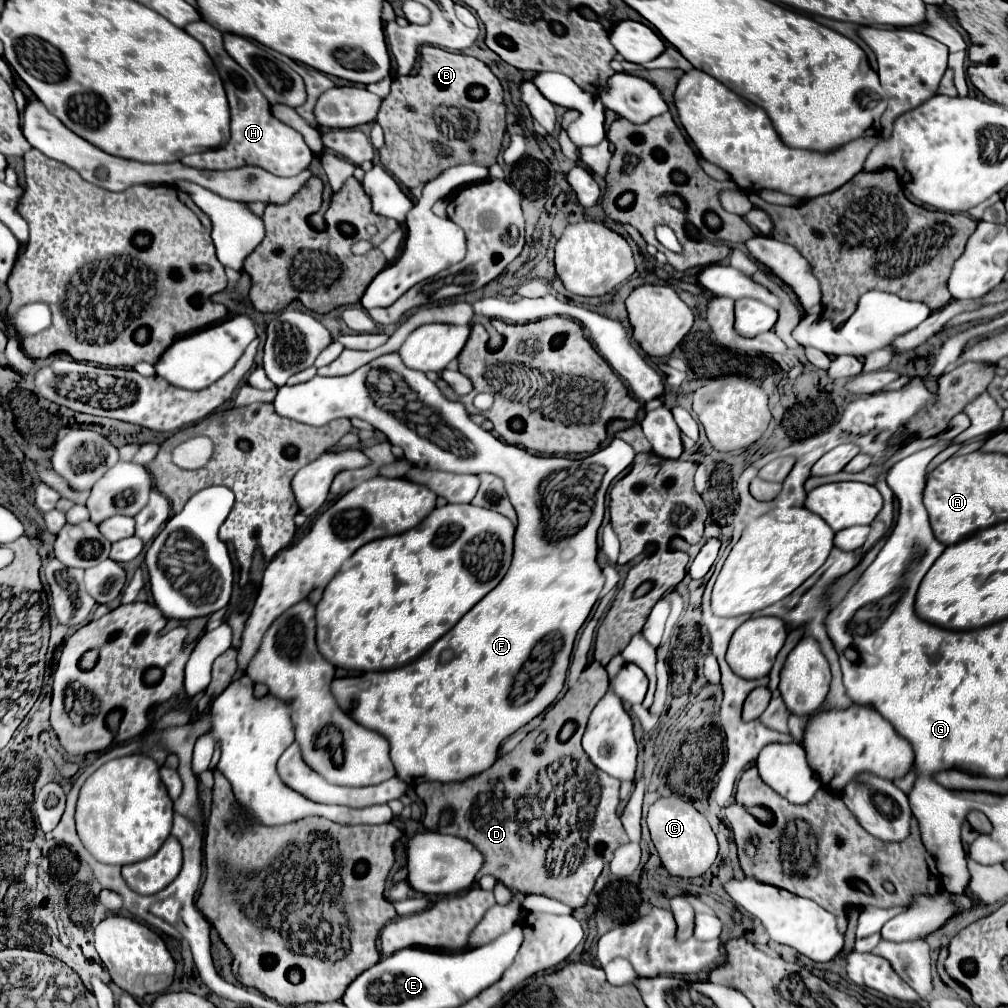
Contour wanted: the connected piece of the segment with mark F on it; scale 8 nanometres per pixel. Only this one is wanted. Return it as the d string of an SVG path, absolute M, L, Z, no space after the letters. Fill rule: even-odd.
M398 353L382 355L382 357L374 359L374 361L370 361L368 365L364 365L362 369L356 369L354 373L344 375L344 377L318 377L318 375L316 375L314 379L310 379L310 381L306 381L306 383L300 383L300 385L292 385L292 387L290 387L290 385L284 385L284 387L280 387L278 393L276 393L274 409L276 409L278 415L288 417L288 419L294 419L294 421L300 421L300 423L306 423L306 419L340 419L340 417L352 419L352 417L358 417L358 419L364 419L364 421L368 421L370 425L374 425L378 431L382 431L392 445L402 447L402 449L404 449L404 457L406 457L412 465L416 465L416 467L440 469L440 471L450 471L450 473L470 471L470 473L474 473L474 475L478 475L478 473L494 473L494 475L498 475L500 479L504 479L508 497L510 497L510 501L512 501L512 505L514 505L514 509L516 509L516 513L518 513L518 527L516 527L516 537L514 537L514 559L512 559L512 565L510 565L506 577L500 581L500 585L494 587L482 601L478 601L478 605L474 605L474 609L470 609L470 611L462 617L462 621L458 621L458 625L454 625L442 639L438 639L420 659L416 659L416 661L412 661L412 663L408 663L408 665L404 665L404 667L400 667L400 669L394 669L394 671L378 671L378 673L368 671L368 673L362 673L362 675L358 675L358 677L342 677L342 679L336 679L336 681L332 683L332 693L334 693L338 705L340 705L346 713L350 713L350 717L354 717L354 721L358 721L358 723L364 725L366 729L378 731L380 735L384 735L384 737L388 739L388 743L390 743L390 758L394 765L396 775L408 786L411 785L415 787L426 781L440 781L440 783L464 781L464 779L468 779L468 777L472 777L472 775L478 775L478 773L490 769L490 767L494 765L494 761L498 759L500 743L502 743L506 737L510 737L514 731L518 731L520 727L524 727L528 721L532 721L536 715L540 715L548 705L554 703L554 701L532 701L532 703L526 703L526 705L522 705L522 707L512 707L510 701L508 701L512 685L502 685L502 677L506 677L506 673L514 673L514 669L518 669L518 665L522 665L522 661L526 661L526 653L530 653L530 645L534 645L534 641L538 641L538 637L542 637L542 633L550 633L550 629L562 629L562 635L564 635L562 653L566 653L566 655L558 655L558 661L554 663L554 669L550 671L550 683L552 683L552 685L548 685L548 687L554 687L554 689L544 689L544 691L546 691L546 699L556 699L556 697L548 697L548 695L558 695L558 693L562 691L564 679L566 679L566 671L568 671L568 667L570 667L570 653L572 653L572 645L574 645L576 633L578 633L578 629L582 627L582 623L586 621L586 617L590 615L594 603L598 601L598 595L600 595L600 591L602 591L602 585L604 585L602 569L600 569L598 563L596 563L596 553L598 553L596 533L598 533L598 527L600 527L600 523L602 523L602 519L604 519L604 493L602 493L602 489L600 489L600 493L596 495L590 521L588 521L582 529L578 529L578 531L574 533L574 537L566 537L566 541L558 541L558 545L554 545L554 541L546 541L546 537L542 537L542 509L538 509L538 485L540 485L548 475L552 475L552 473L556 473L556 471L560 471L560 469L570 469L570 465L584 465L584 463L588 463L588 465L592 465L592 463L602 465L604 459L606 459L606 461L608 461L608 487L610 487L610 483L612 483L628 465L632 465L632 461L634 461L634 449L632 449L626 441L614 439L614 441L608 445L608 449L602 449L602 453L606 453L606 455L594 453L594 455L590 455L590 457L586 457L586 459L582 459L582 461L572 461L572 459L566 459L566 457L542 457L542 455L536 457L536 455L532 455L532 453L520 449L520 447L502 443L502 441L496 439L490 431L484 431L480 425L476 425L476 423L470 419L470 415L468 415L468 411L466 411L466 407L464 407L462 403L456 403L456 401L446 399L446 397L442 395L442 391L436 387L436 383L432 383L422 371L408 369L408 367L402 363L402 359L400 359ZM448 647L454 649L454 659L442 663L440 655L442 655L442 651L448 649Z

